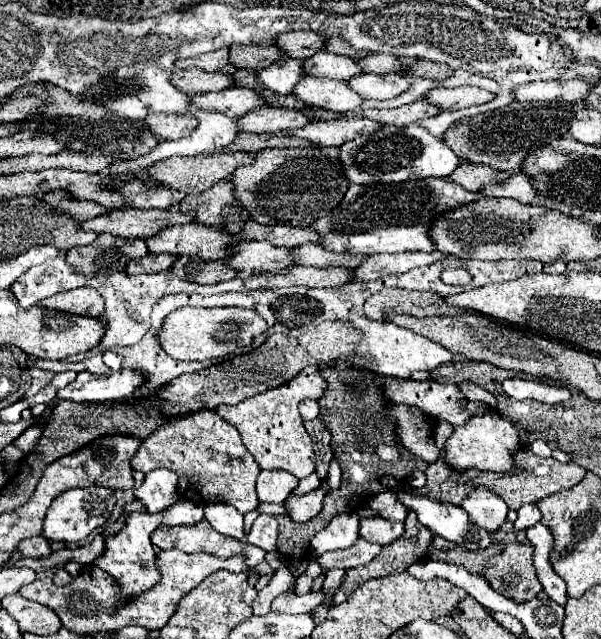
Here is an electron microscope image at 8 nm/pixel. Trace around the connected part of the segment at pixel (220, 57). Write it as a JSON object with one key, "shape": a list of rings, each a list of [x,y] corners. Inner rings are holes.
{"shape":[[[224,47],[224,49],[210,51],[210,53],[192,57],[192,59],[178,59],[178,61],[176,61],[176,67],[178,67],[178,69],[200,67],[200,69],[204,69],[204,71],[220,71],[220,69],[226,69],[226,67],[230,65],[228,53],[230,53],[230,49]]]}

